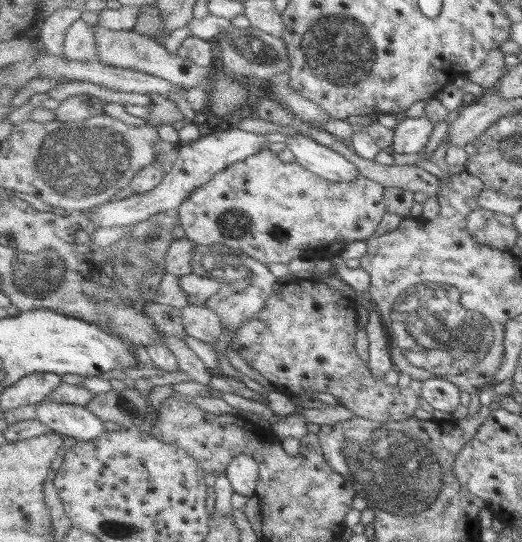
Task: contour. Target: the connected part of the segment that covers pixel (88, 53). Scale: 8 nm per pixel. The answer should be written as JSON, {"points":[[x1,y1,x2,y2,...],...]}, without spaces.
{"points":[[84,18,78,19,69,29,65,53,68,59,73,60,92,62,100,59,96,31]]}

